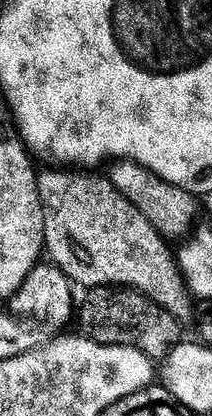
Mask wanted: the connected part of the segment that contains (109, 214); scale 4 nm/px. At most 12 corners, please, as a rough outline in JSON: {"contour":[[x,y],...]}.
{"contour":[[105,173],[44,178],[110,288],[194,314],[175,251]]}

